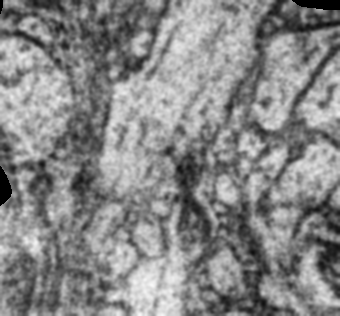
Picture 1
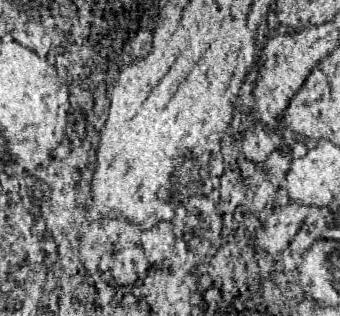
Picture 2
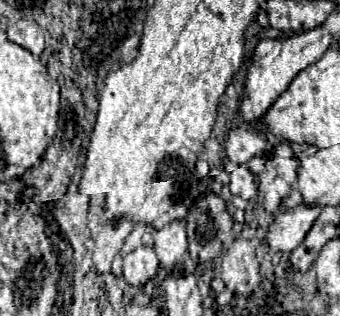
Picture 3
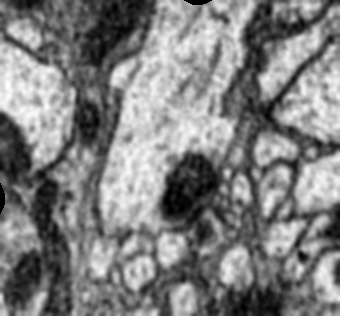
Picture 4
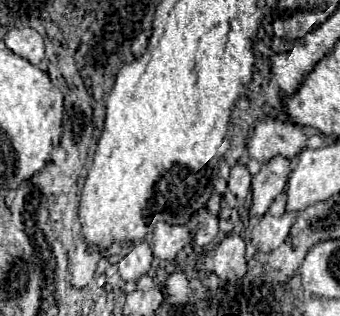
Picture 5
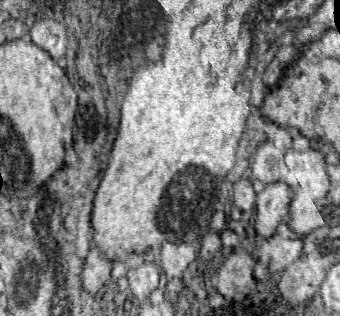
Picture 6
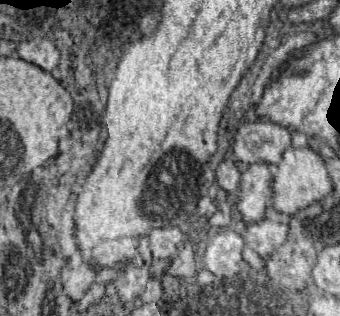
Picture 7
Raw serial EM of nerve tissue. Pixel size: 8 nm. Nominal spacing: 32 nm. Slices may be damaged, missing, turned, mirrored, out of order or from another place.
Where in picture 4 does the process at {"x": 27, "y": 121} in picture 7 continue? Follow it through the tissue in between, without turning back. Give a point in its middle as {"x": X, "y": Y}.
{"x": 22, "y": 108}

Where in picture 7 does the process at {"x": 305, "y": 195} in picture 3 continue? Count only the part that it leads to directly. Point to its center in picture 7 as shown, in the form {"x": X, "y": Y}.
{"x": 304, "y": 176}

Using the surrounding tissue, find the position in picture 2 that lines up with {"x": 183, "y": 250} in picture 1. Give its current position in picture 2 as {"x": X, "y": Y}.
{"x": 184, "y": 251}

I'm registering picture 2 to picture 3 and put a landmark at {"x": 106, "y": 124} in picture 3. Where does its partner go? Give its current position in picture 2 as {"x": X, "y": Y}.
{"x": 117, "y": 121}

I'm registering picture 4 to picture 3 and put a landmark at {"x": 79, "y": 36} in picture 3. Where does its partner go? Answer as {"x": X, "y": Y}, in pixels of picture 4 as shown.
{"x": 79, "y": 30}

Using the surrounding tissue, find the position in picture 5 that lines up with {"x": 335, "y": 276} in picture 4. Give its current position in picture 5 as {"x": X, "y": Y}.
{"x": 324, "y": 266}

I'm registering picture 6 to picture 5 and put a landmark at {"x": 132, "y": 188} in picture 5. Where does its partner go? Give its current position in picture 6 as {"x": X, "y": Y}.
{"x": 146, "y": 193}

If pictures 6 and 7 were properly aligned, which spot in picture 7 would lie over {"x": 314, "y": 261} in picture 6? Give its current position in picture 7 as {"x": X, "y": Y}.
{"x": 304, "y": 242}

